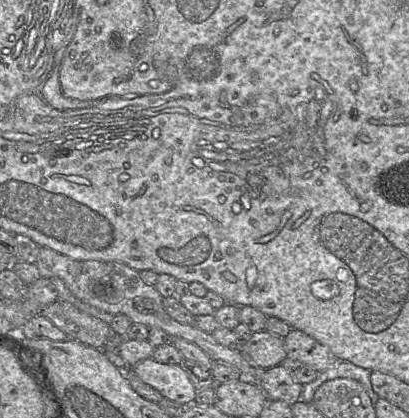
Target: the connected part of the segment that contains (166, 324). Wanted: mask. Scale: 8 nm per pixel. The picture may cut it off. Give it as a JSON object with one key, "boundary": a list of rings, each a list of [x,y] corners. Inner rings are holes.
{"boundary":[[[39,247],[38,258],[35,265],[39,270],[41,278],[61,279],[77,299],[112,315],[127,315],[133,323],[144,324],[148,328],[158,327],[170,334],[172,337],[181,337],[186,339],[200,347],[213,361],[222,362],[239,371],[243,378],[256,381],[258,373],[263,371],[260,368],[255,368],[240,350],[233,350],[219,344],[213,338],[211,333],[204,332],[193,325],[182,324],[169,316],[163,305],[164,298],[160,295],[155,286],[145,283],[141,279],[139,271],[124,263],[98,260],[75,260],[56,252],[51,248]]]}

